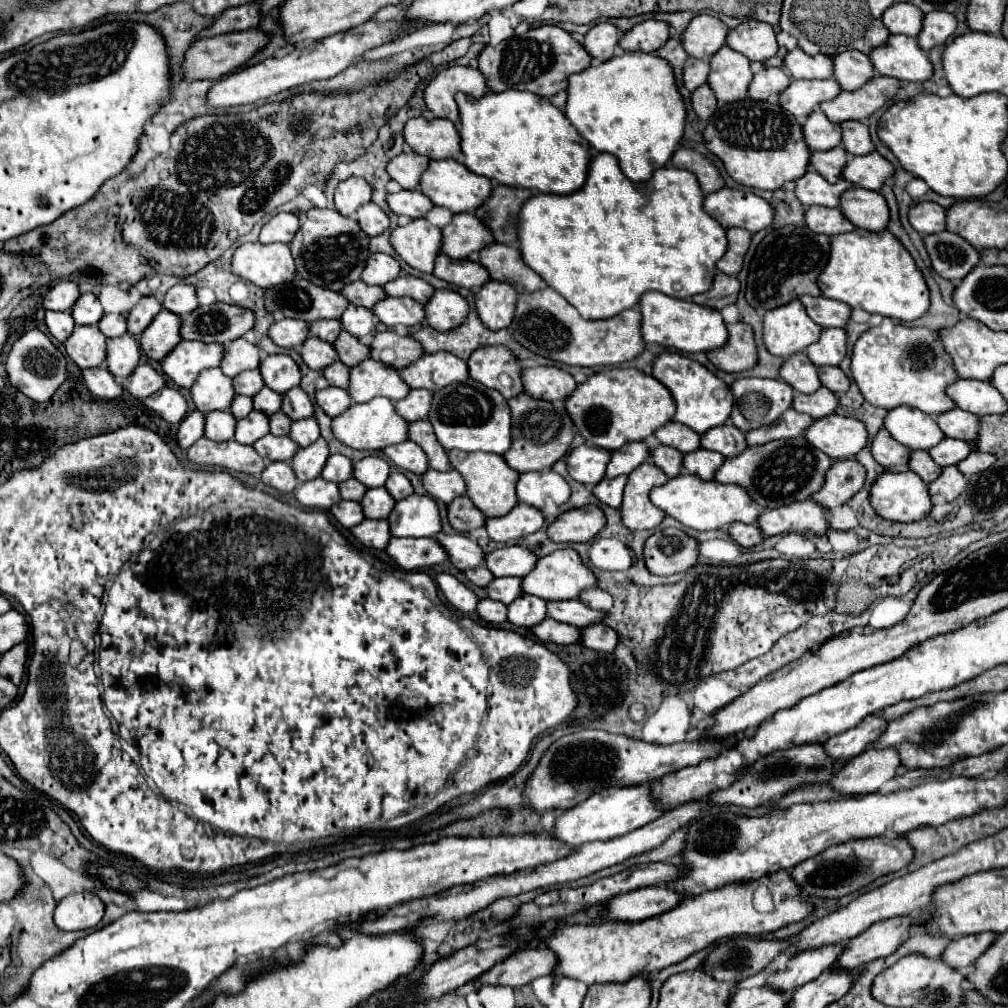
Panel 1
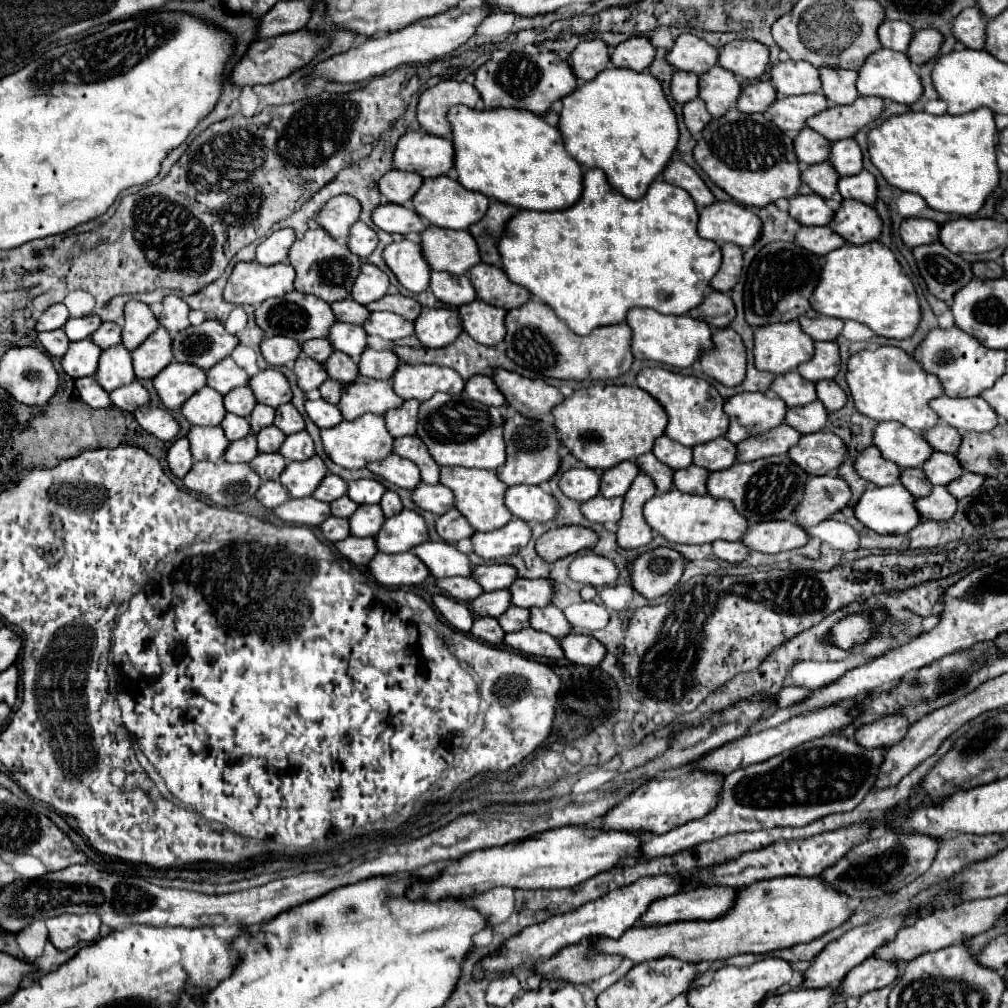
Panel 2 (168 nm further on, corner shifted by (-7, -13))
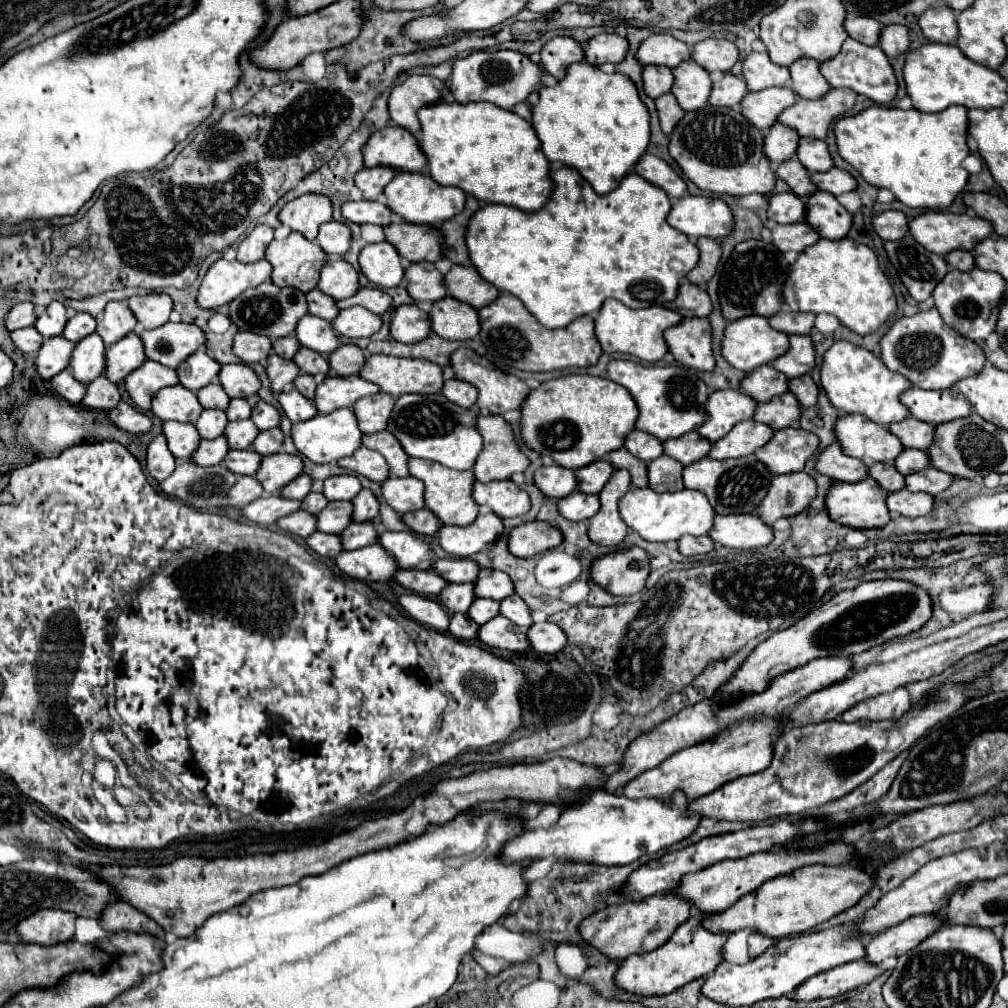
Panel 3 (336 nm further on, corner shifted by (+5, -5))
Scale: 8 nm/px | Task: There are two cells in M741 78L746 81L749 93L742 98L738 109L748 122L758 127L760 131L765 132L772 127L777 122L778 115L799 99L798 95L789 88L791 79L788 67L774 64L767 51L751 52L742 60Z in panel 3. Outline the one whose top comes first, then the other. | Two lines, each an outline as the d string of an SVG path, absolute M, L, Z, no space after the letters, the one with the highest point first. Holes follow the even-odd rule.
M767 51L751 52L742 60L741 78L746 81L749 92L791 85L788 67L774 64Z
M771 87L749 92L742 98L738 109L752 126L765 132L777 122L778 115L797 99L798 95L789 87Z

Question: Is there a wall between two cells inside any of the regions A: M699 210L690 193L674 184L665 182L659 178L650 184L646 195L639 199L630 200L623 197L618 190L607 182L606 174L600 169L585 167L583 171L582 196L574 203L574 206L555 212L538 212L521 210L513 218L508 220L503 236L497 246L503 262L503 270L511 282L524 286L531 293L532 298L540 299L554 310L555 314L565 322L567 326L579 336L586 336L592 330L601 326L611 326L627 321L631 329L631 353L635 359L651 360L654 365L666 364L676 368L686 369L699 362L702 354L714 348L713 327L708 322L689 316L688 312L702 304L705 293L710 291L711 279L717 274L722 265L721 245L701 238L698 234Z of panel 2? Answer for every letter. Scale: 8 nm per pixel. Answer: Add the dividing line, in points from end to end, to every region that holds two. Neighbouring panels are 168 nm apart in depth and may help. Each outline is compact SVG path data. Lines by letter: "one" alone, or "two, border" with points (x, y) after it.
A: two, border (687, 314), (667, 314), (652, 308), (634, 307), (625, 316), (626, 320)

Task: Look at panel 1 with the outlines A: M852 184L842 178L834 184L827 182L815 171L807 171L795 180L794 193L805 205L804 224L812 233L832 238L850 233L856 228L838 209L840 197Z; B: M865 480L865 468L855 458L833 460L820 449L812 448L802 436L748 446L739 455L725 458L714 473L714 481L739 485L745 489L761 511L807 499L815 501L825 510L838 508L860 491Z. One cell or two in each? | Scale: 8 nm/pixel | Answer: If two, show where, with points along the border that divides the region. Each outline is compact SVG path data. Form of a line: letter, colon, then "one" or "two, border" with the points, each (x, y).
A: two, border (806, 208), (815, 204), (837, 208)
B: two, border (833, 460), (823, 474), (823, 480), (819, 488), (810, 495), (810, 498)

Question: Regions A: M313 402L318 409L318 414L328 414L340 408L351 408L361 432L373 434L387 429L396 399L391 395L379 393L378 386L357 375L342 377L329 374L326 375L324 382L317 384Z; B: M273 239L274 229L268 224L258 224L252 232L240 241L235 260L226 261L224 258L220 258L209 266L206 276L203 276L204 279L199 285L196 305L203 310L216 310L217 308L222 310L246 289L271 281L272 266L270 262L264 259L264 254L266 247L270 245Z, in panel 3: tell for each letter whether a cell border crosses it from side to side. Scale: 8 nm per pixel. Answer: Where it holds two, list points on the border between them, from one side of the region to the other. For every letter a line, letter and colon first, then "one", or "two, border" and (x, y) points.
A: two, border (378, 393), (360, 397), (351, 407)
B: two, border (263, 259), (253, 262), (235, 260)

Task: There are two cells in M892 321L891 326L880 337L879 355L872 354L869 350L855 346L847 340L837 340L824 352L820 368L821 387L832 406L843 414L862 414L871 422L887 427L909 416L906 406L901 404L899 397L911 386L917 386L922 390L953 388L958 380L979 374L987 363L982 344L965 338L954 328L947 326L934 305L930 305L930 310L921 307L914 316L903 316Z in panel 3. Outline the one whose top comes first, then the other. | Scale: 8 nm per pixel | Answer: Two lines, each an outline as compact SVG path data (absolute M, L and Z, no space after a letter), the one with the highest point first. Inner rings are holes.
M930 305L930 310L921 307L914 316L903 316L892 321L880 337L879 358L888 370L902 374L918 389L953 388L958 380L979 374L987 363L982 344L965 338L947 326L934 305Z
M837 340L824 352L821 365L821 387L828 401L841 413L862 414L871 422L887 427L909 416L899 397L913 384L902 374L888 370L879 355L872 354L869 350L855 346L847 340Z

